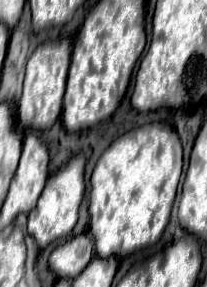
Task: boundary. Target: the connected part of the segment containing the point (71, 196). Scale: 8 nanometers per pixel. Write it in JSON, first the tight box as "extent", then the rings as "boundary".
{"extent":[27,154,85,250],"boundary":[[[83,154],[73,156],[59,172],[55,172],[49,182],[45,184],[45,190],[41,194],[41,202],[37,202],[37,206],[29,212],[29,224],[27,224],[27,232],[29,236],[35,238],[37,246],[43,250],[47,248],[51,242],[55,242],[57,238],[69,236],[77,224],[77,214],[79,214],[79,206],[83,200],[83,170],[85,170],[85,158]]]}

